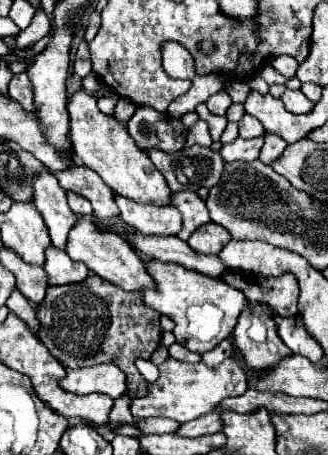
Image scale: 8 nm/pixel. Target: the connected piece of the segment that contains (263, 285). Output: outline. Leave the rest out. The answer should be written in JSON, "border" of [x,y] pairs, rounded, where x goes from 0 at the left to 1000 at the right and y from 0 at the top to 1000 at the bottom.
{"border":[[[692,596],[668,613],[716,635],[735,635],[735,644],[753,653],[759,666],[808,666],[832,675],[838,688],[857,697],[905,692],[912,626],[899,604],[887,600],[851,609],[808,609],[741,596]]]}

